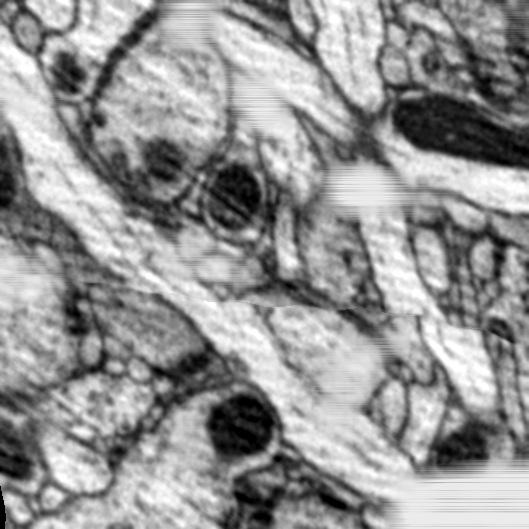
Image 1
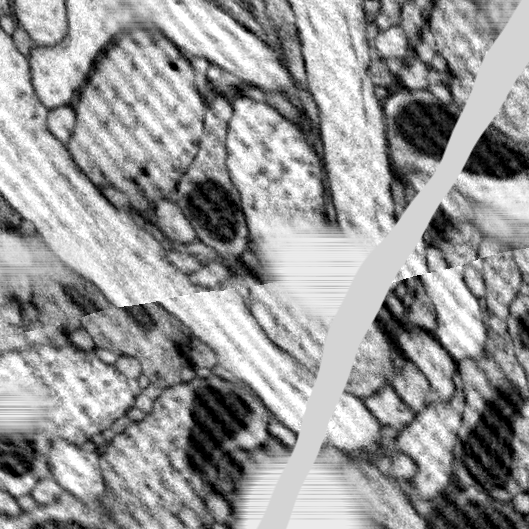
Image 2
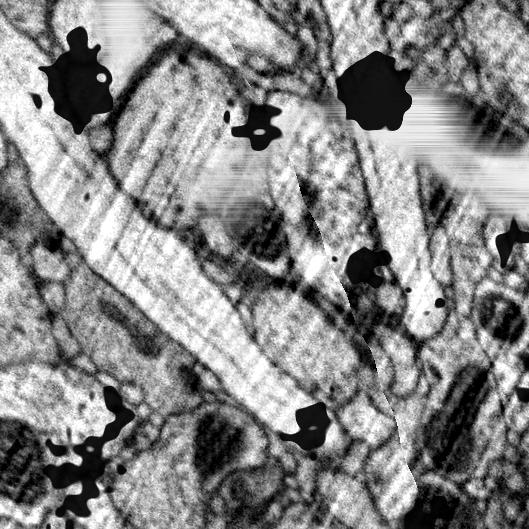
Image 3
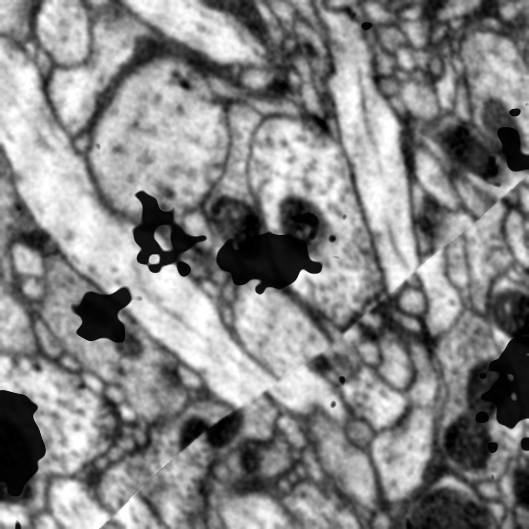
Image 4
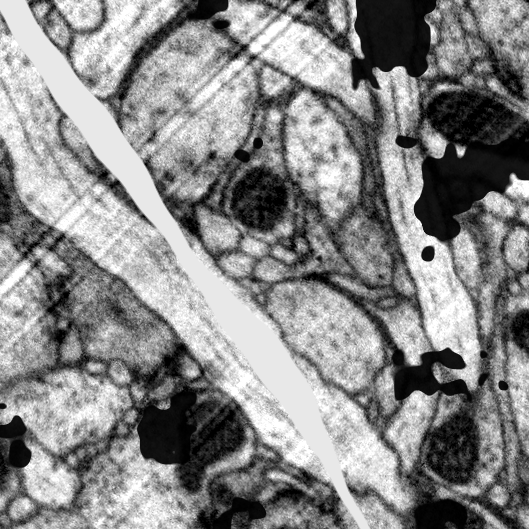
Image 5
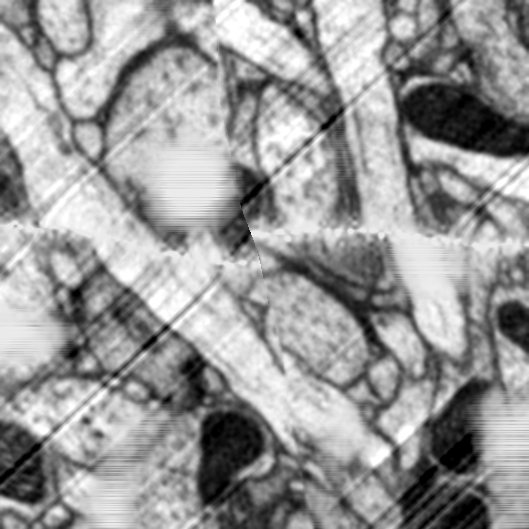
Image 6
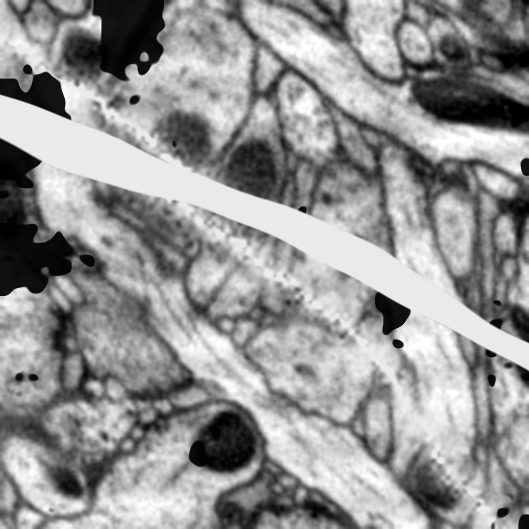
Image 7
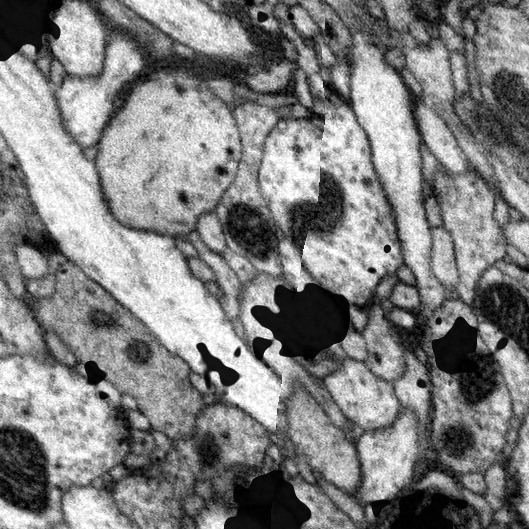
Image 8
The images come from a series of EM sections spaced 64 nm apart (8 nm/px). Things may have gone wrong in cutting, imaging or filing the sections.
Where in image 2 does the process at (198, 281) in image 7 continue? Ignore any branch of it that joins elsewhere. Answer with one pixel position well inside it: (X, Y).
(170, 218)

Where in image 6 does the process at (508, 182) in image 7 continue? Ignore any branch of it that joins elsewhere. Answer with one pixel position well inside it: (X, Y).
(451, 186)

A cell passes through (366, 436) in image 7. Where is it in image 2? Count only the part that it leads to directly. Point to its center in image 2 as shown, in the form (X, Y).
(410, 386)

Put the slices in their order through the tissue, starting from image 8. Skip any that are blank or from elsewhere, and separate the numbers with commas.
8, 4, 3, 2, 6, 5, 1, 7

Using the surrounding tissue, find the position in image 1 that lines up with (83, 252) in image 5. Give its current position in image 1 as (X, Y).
(74, 244)

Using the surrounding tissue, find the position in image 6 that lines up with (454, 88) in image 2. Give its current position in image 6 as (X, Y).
(474, 75)

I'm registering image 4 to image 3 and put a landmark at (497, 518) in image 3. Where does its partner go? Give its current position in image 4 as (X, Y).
(514, 520)

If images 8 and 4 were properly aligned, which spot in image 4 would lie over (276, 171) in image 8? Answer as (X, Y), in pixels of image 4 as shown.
(264, 165)

